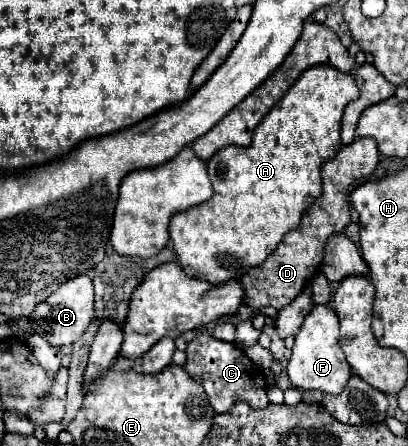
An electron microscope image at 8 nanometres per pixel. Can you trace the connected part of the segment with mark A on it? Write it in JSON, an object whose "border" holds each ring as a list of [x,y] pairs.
{"border":[[[324,64],[310,66],[256,126],[250,146],[228,146],[218,150],[208,160],[208,176],[214,196],[196,210],[178,212],[170,220],[170,238],[174,242],[174,250],[178,252],[178,262],[190,278],[200,278],[208,284],[222,284],[234,278],[240,280],[248,268],[266,260],[288,230],[294,230],[300,224],[304,210],[322,192],[320,166],[340,150],[342,112],[346,104],[356,98],[358,86],[352,72],[342,72]]]}

